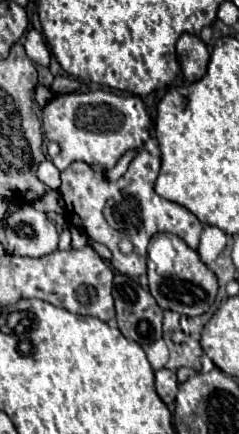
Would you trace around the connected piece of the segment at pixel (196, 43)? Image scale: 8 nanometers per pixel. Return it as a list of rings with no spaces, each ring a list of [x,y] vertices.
[[[183,34],[177,40],[177,58],[179,58],[181,70],[189,82],[199,80],[205,74],[205,68],[209,64],[207,46],[195,34]]]

